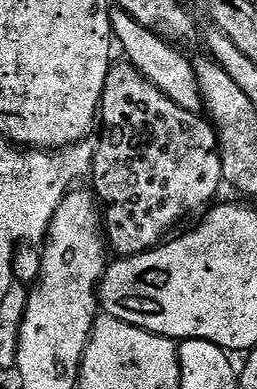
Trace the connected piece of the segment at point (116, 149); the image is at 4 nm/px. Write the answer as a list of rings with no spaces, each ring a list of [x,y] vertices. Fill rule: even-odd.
[[[126,60],[116,61],[107,73],[99,114],[103,135],[97,138],[90,177],[95,178],[93,190],[105,211],[105,237],[116,255],[145,253],[159,246],[186,214],[216,201],[215,193],[224,185],[219,139],[206,117],[173,104]]]

